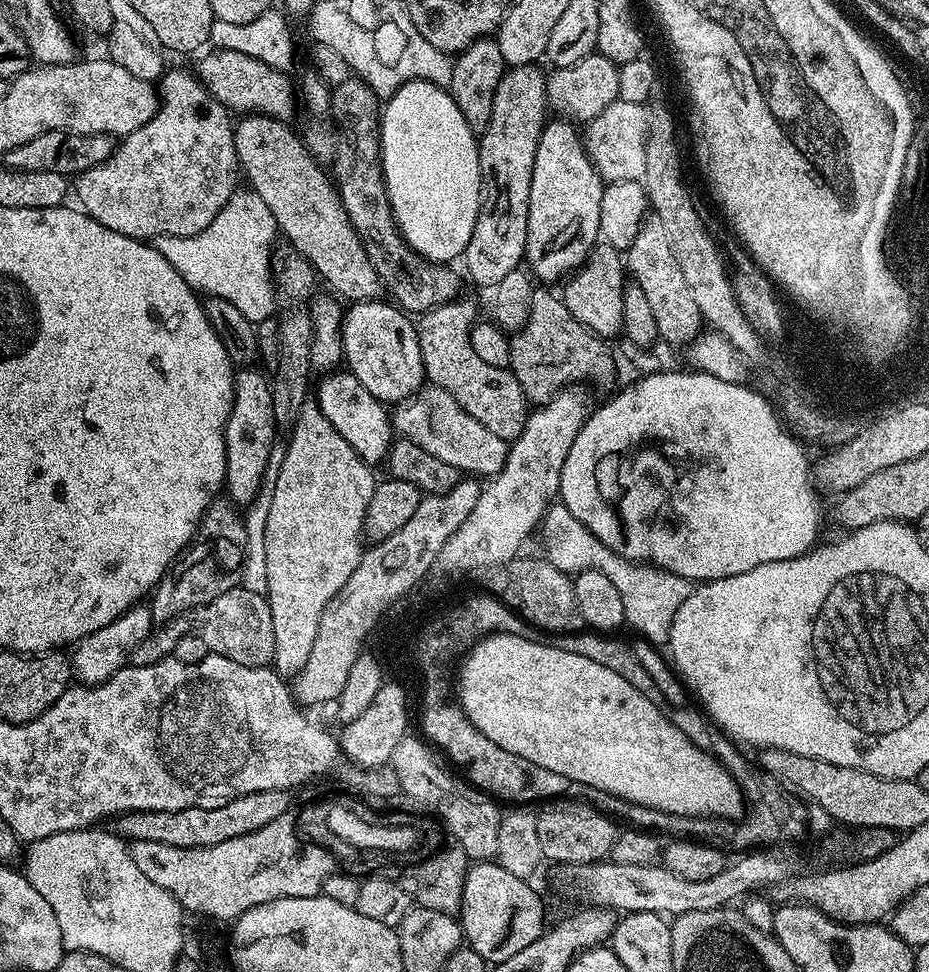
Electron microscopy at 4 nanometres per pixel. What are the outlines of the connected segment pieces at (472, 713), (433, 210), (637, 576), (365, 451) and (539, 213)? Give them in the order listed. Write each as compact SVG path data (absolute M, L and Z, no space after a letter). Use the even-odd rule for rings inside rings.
M493 632L491 636L483 637L467 649L466 657L460 664L460 701L458 707L486 738L494 742L494 746L502 746L502 750L515 752L516 757L525 764L542 766L542 770L550 770L573 785L585 784L588 790L604 792L608 796L616 796L627 800L629 804L650 806L654 810L669 812L675 816L714 816L721 820L739 820L745 815L746 801L740 790L740 783L732 777L732 773L711 751L699 748L695 739L689 733L683 732L671 715L663 712L660 704L650 702L647 691L637 686L633 681L622 678L622 674L614 674L610 666L602 666L602 662L594 662L590 658L582 658L582 654L570 654L570 650L554 650L554 646L539 644L514 634ZM476 668L484 668L476 676Z
M411 80L387 97L380 113L380 161L392 217L404 241L433 264L448 264L455 256L463 257L480 209L480 150L477 133L470 130L447 88Z
M559 500L549 505L540 523L541 532L546 550L544 556L549 563L571 576L588 569L605 574L621 595L625 623L650 640L667 641L674 615L692 591L691 581L673 572L622 558L578 522Z
M332 370L320 385L314 388L314 403L326 414L330 426L354 446L356 453L360 455L369 466L383 465L388 455L388 449L394 443L394 429L392 417L385 401L374 398L358 378L354 378L347 370Z
M563 118L549 119L534 154L524 260L532 267L531 275L540 282L563 281L588 259L600 240L605 182L587 154L581 129L576 128L575 123Z

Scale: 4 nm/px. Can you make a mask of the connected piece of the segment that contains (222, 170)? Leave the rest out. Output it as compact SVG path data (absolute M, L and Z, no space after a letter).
M180 68L177 70L177 72L169 71L167 75L163 77L162 80L162 103L160 106L159 112L156 113L156 116L154 118L150 118L150 122L146 122L146 126L142 126L138 130L134 130L129 134L129 136L123 137L115 145L113 154L110 159L108 159L105 164L100 164L97 166L97 168L91 168L90 170L86 170L85 172L80 173L79 176L75 177L74 180L74 196L77 196L80 201L78 201L79 207L83 209L83 211L87 212L88 215L93 216L93 218L98 221L102 226L106 226L110 230L114 230L118 234L126 234L130 238L134 238L135 240L142 240L145 242L150 242L155 238L156 236L193 236L194 234L198 234L202 230L206 230L206 226L210 226L210 222L214 222L214 218L218 214L218 210L222 210L222 206L226 206L226 202L228 199L232 197L232 193L237 191L238 184L236 184L236 176L238 180L238 173L240 172L240 164L238 161L236 161L236 147L234 146L234 138L232 137L232 133L234 131L234 120L233 117L230 115L229 109L225 108L224 105L219 104L213 98L213 96L208 93L208 91L204 88L203 84L200 83L200 77L199 75L193 74L192 76L190 73L187 72L186 69Z

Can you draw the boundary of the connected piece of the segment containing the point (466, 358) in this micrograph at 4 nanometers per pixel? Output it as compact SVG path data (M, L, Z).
M457 298L419 317L416 333L420 339L425 377L435 387L446 390L470 414L478 418L486 430L498 434L503 440L514 441L522 434L530 413L530 402L525 398L518 378L508 368L490 366L474 354L470 342L472 325L477 323L476 304L472 300Z

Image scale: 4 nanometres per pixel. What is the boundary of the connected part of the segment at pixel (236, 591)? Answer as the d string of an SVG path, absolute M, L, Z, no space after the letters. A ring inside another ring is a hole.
M243 586L232 588L214 598L195 613L195 631L206 642L209 653L225 656L246 666L262 668L272 664L274 658L274 618L270 616L267 595L252 593Z

